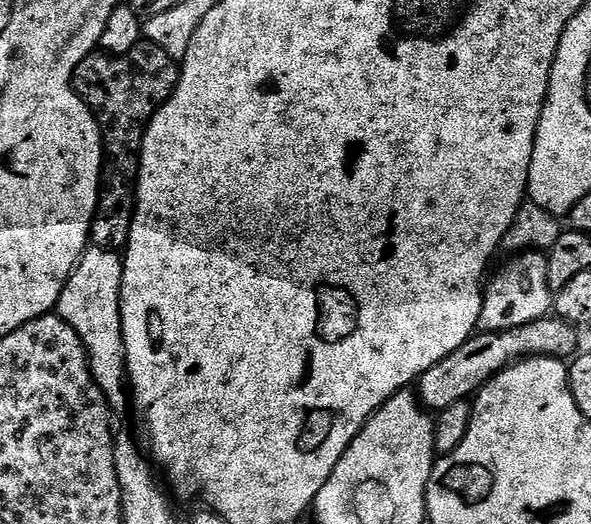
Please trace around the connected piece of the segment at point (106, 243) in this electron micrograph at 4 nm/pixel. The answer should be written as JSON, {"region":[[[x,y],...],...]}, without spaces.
{"region":[[[141,41],[125,55],[93,53],[76,66],[72,85],[76,88],[76,94],[95,115],[100,134],[104,137],[106,162],[102,172],[102,194],[100,204],[96,207],[96,216],[92,219],[90,236],[91,242],[97,247],[120,253],[128,246],[132,218],[136,212],[136,181],[140,178],[140,150],[144,140],[144,129],[156,116],[157,109],[172,96],[174,89],[180,84],[181,70],[181,64],[172,59],[170,53],[166,53],[166,49],[147,41]]]}

